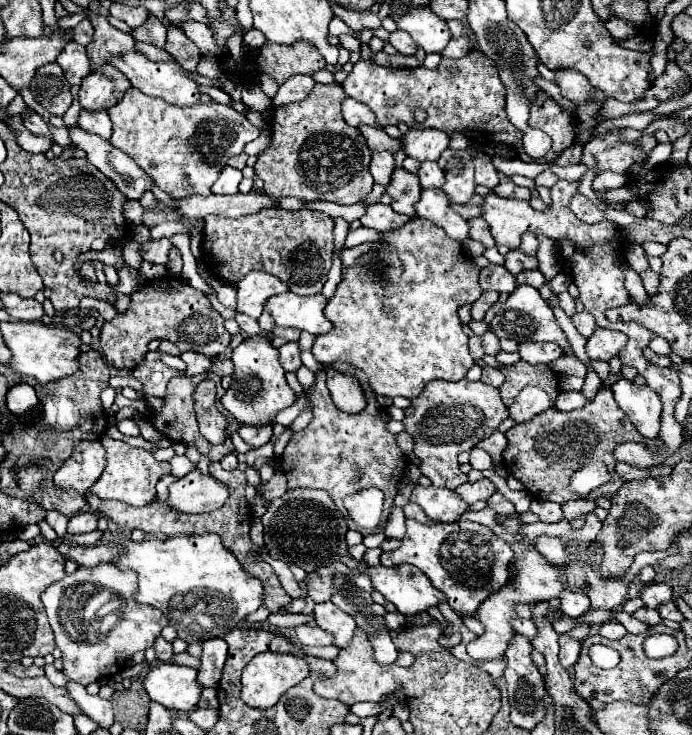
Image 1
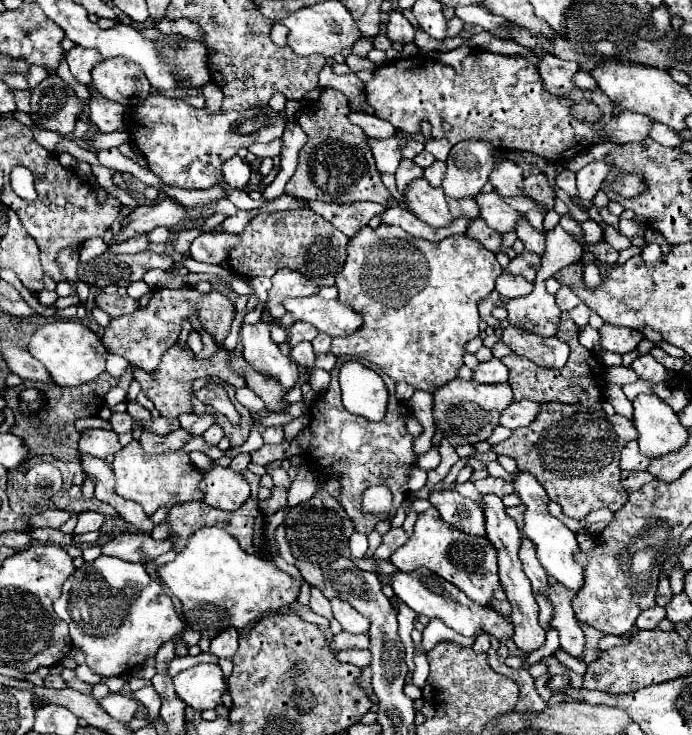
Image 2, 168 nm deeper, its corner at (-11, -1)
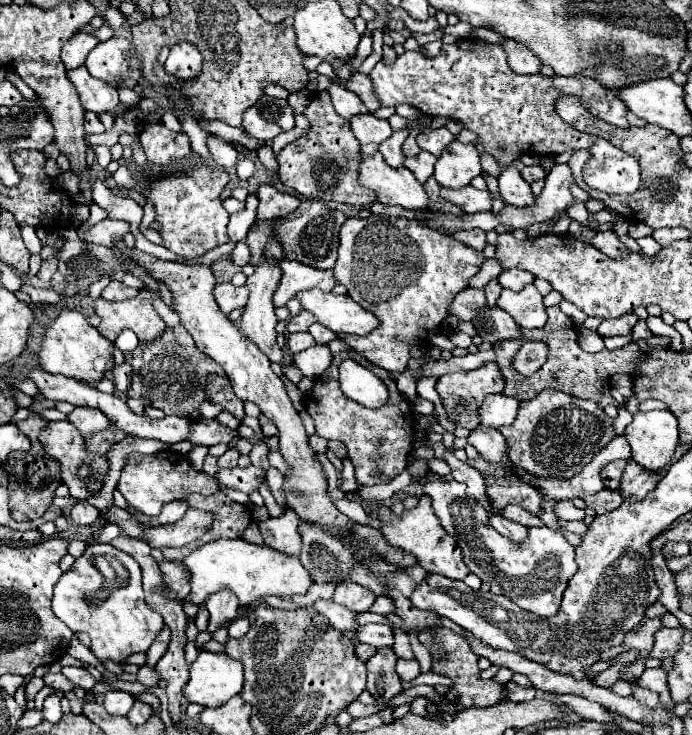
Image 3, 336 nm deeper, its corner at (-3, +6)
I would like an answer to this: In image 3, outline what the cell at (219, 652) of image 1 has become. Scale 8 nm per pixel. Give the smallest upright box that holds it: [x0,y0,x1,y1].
[204,589,238,633]

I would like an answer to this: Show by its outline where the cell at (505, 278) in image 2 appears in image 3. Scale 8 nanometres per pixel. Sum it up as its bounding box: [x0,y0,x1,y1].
[498,269,534,291]

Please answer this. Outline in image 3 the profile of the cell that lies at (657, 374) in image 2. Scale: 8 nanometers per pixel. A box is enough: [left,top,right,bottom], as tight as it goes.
[494,307,642,407]

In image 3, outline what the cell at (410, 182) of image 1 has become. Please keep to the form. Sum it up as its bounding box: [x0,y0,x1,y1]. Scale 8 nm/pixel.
[378,129,410,167]

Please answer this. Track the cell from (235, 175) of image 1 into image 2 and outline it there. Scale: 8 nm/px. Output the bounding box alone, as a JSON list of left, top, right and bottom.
[222,156,252,190]

